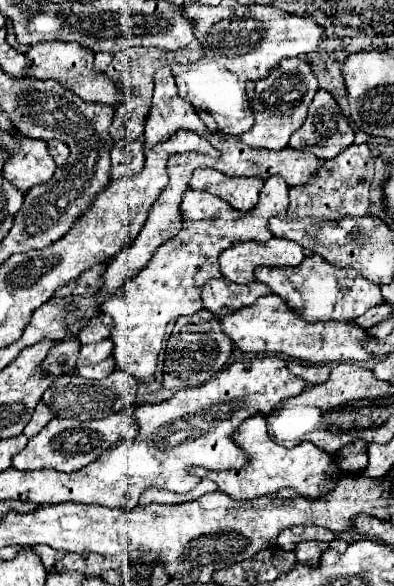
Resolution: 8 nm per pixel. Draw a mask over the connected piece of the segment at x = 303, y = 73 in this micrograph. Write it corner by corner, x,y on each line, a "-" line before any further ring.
284,58
276,68
272,68
268,78
262,78
254,84
254,98
250,100
254,112
254,126
250,132
240,134
238,138
252,148
282,150
288,146
290,136
304,124
308,106
318,90
318,80
310,68
300,58

